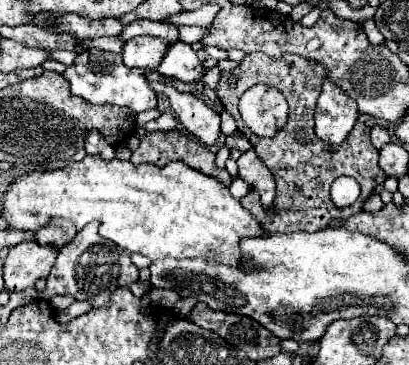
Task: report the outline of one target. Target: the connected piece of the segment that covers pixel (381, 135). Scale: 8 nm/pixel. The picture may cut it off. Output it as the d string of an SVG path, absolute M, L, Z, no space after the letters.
M374 124L372 126L372 144L380 150L384 144L388 144L390 142L390 134L388 134L388 130L386 128L382 128L382 126L378 126L378 124Z

